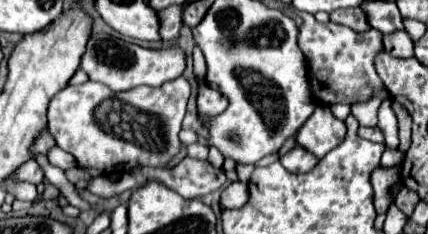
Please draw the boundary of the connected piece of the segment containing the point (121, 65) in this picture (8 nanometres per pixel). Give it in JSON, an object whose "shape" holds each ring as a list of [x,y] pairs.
{"shape":[[[94,33],[94,35],[90,35],[90,41],[88,41],[80,67],[88,73],[88,77],[92,81],[104,83],[112,91],[126,91],[126,89],[134,89],[140,85],[160,87],[166,81],[180,77],[186,67],[186,57],[180,47],[154,51],[154,49],[138,47],[138,45],[118,39],[118,37],[112,37],[108,33]]]}

